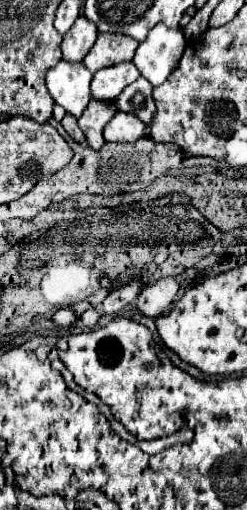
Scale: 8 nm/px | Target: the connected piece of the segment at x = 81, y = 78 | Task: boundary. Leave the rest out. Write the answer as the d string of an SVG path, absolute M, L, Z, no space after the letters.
M59 61L51 71L47 71L47 89L57 105L61 105L73 117L79 117L91 99L91 79L93 73L81 63L73 65Z

